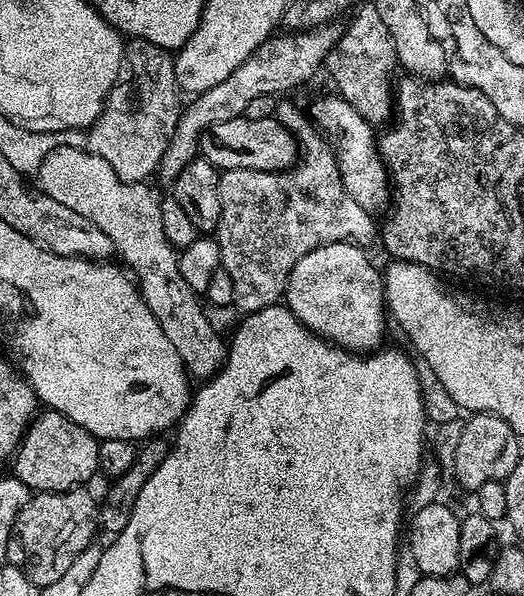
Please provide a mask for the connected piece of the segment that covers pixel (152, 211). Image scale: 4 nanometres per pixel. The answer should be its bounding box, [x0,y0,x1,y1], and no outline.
[34,146,228,382]

